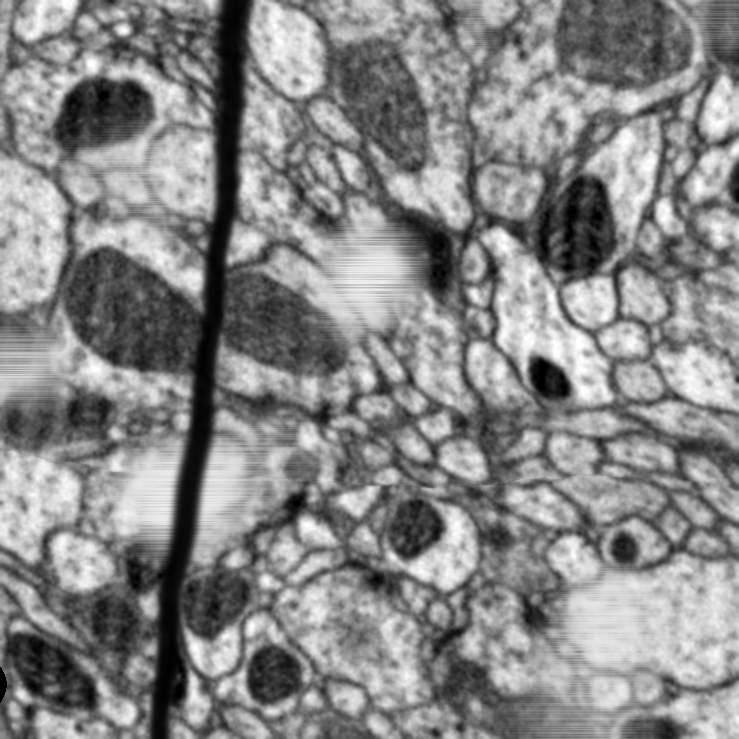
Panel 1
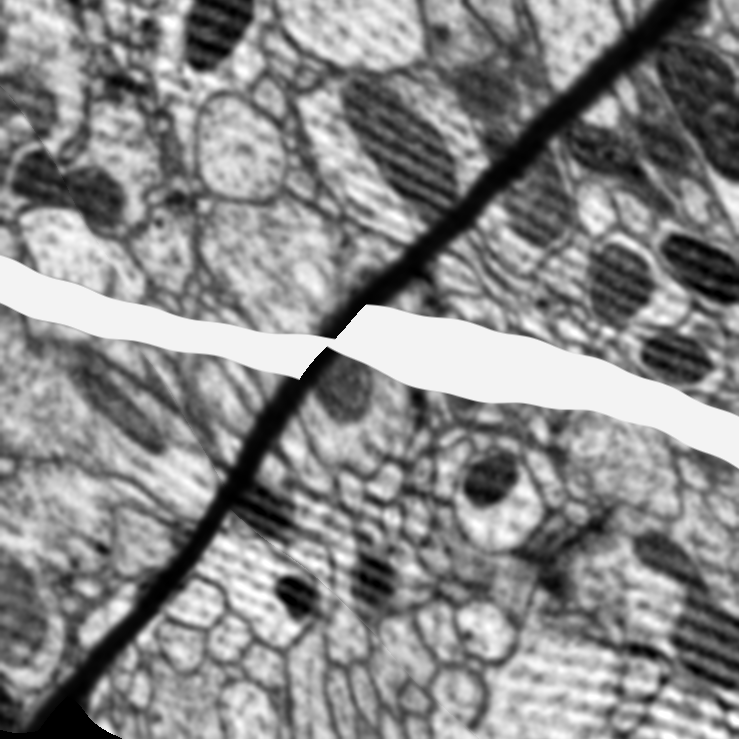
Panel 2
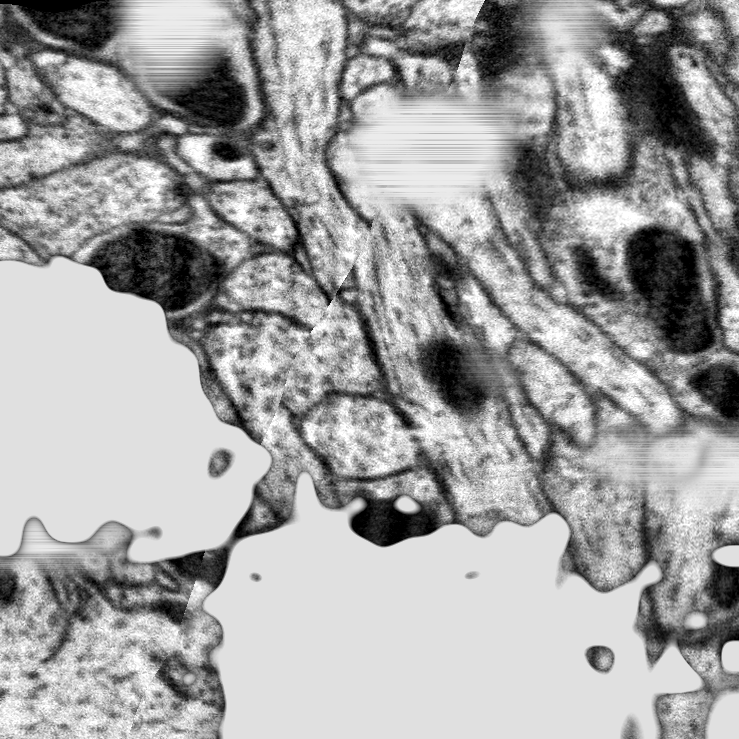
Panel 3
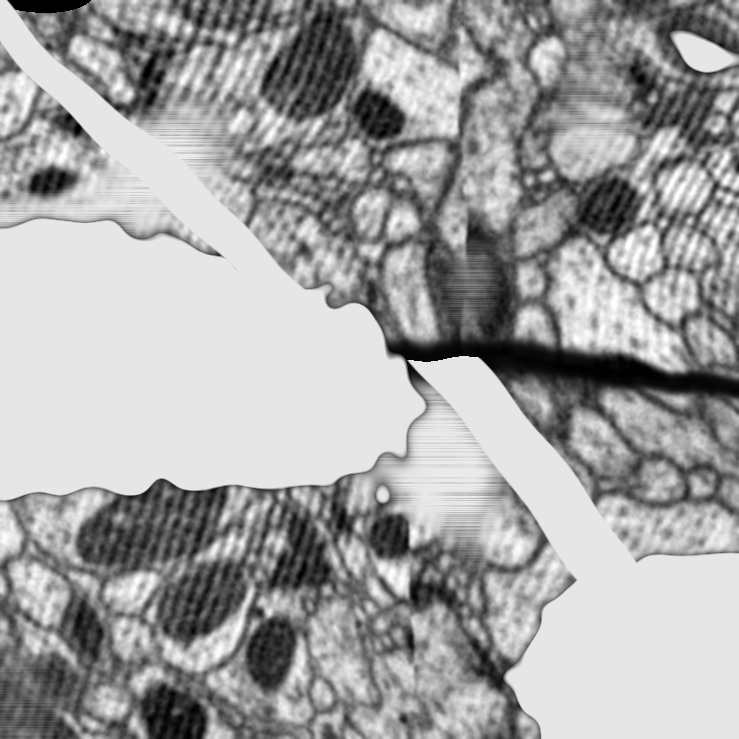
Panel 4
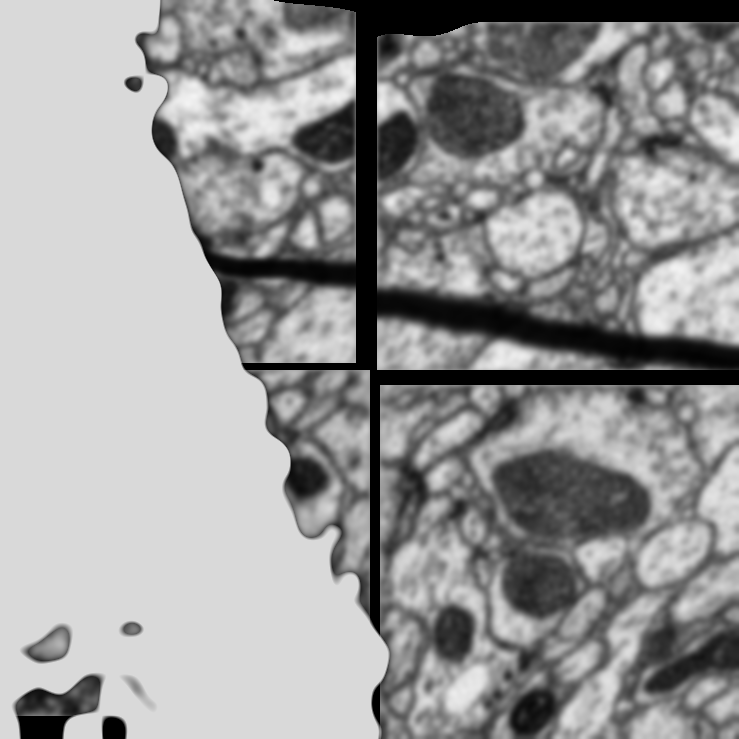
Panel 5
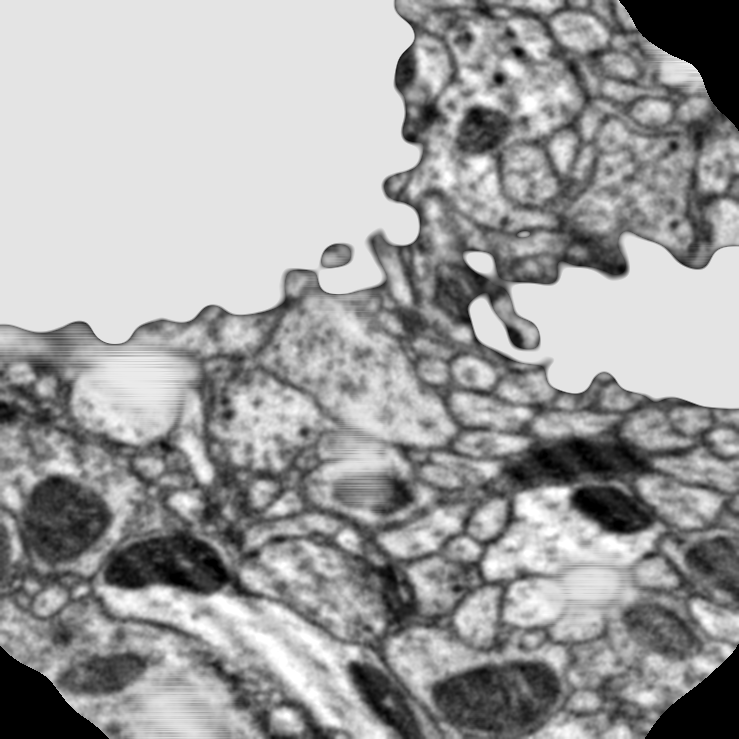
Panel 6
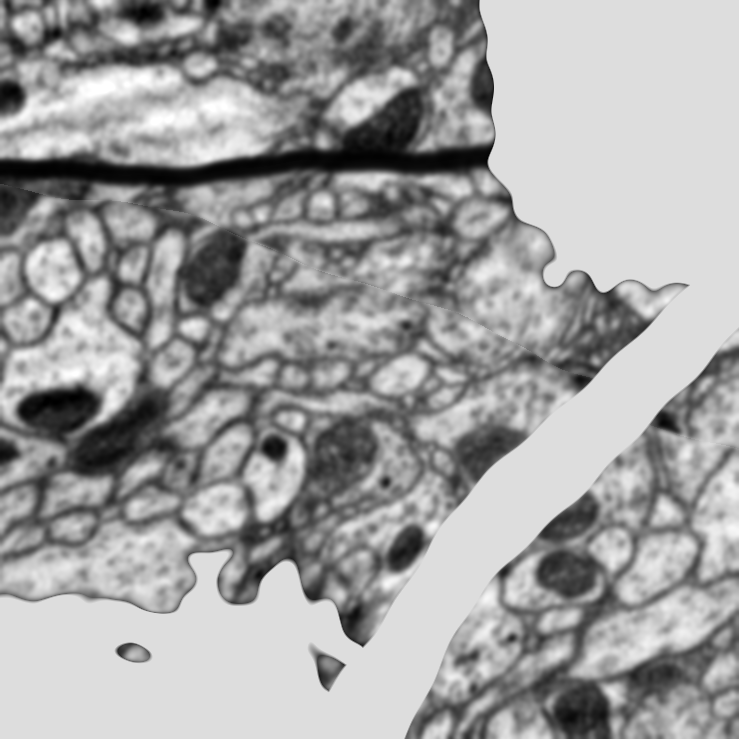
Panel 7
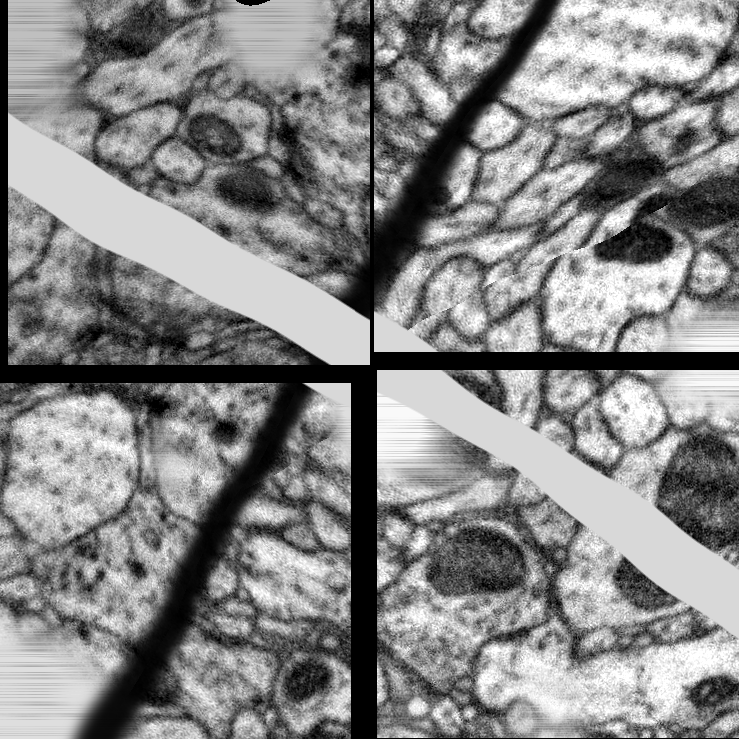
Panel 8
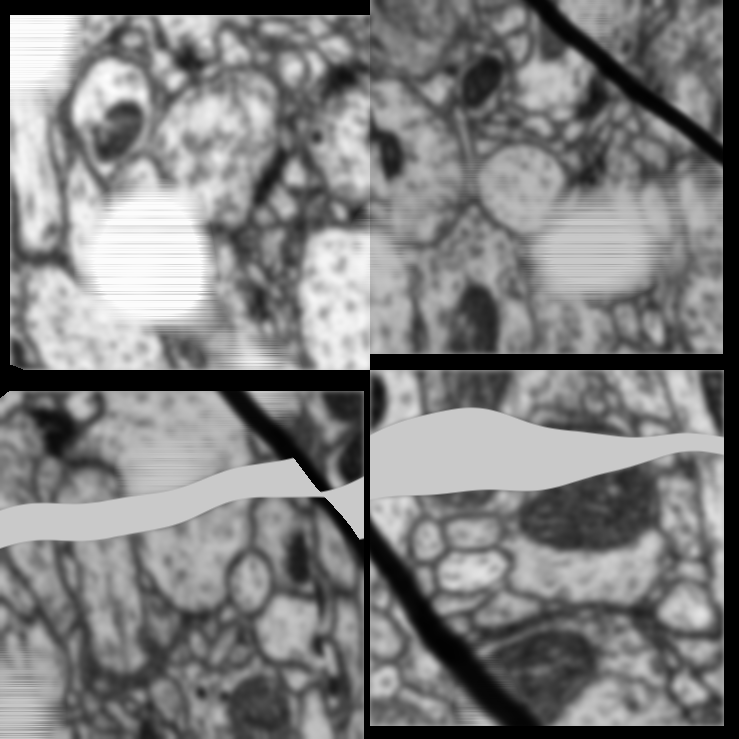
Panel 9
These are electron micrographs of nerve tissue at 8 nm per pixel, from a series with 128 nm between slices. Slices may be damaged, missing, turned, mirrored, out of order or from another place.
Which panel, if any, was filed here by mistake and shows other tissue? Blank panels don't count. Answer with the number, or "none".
3

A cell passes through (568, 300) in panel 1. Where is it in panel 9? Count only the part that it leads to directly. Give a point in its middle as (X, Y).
(468, 571)

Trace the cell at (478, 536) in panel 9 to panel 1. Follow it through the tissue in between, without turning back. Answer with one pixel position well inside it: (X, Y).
(641, 297)

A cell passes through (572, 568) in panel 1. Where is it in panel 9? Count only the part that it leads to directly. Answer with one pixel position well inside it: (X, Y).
(249, 584)

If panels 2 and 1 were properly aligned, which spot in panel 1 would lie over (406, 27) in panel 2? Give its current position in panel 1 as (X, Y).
(8, 308)

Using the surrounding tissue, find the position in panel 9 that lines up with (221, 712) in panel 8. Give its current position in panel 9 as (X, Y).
(645, 183)

